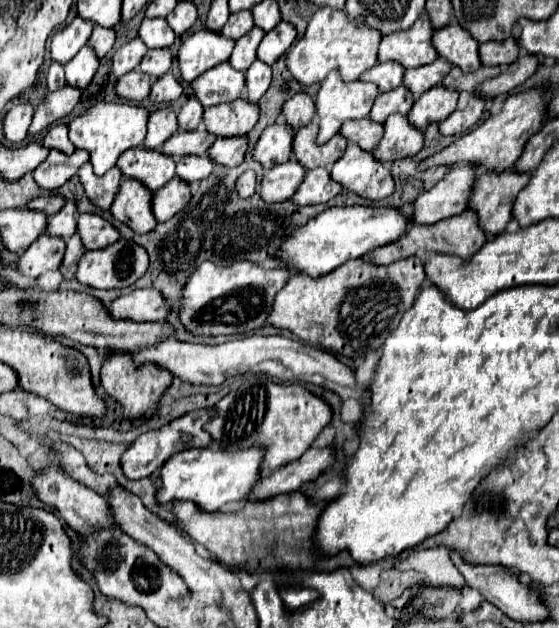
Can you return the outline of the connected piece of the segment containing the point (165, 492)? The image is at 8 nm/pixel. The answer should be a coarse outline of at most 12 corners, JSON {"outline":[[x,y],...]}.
{"outline":[[264,446],[188,448],[166,460],[158,502],[206,512],[246,500]]}

